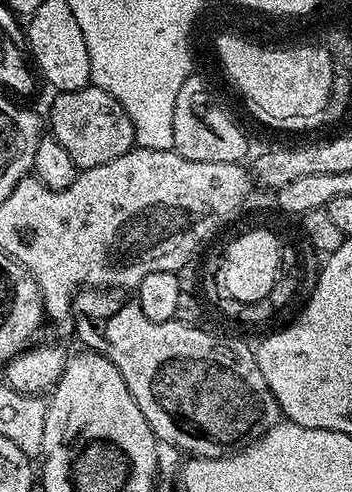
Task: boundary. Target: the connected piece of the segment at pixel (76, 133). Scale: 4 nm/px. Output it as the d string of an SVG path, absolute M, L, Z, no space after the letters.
M88 85L76 91L61 91L51 103L50 138L56 139L73 159L76 169L88 171L97 165L117 161L136 146L135 130L125 109L105 89Z

